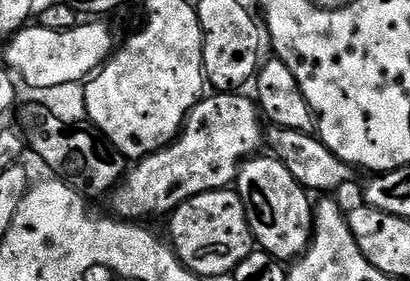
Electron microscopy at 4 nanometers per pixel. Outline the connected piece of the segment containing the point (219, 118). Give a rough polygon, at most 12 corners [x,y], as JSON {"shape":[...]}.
{"shape":[[243,92],[205,96],[111,194],[129,223],[227,189],[266,141]]}

